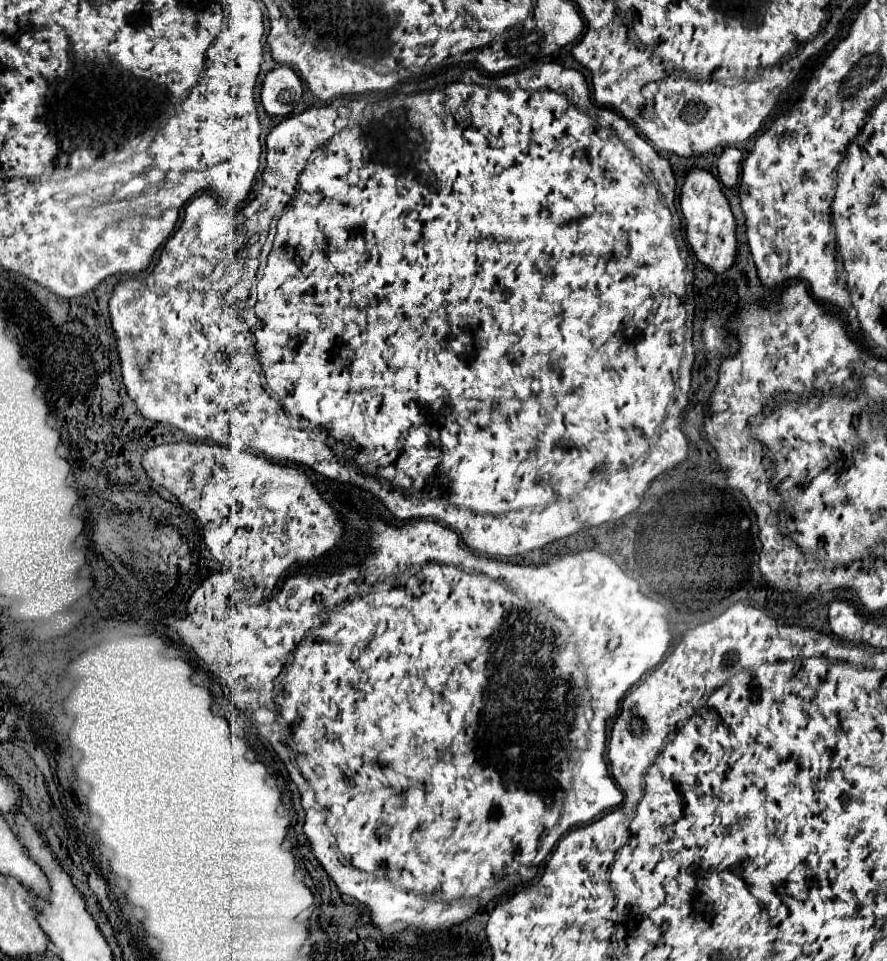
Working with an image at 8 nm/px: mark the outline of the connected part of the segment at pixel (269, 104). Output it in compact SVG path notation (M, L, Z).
M278 65L270 71L262 85L262 105L268 115L290 115L296 103L302 97L302 81L300 77L286 65Z

